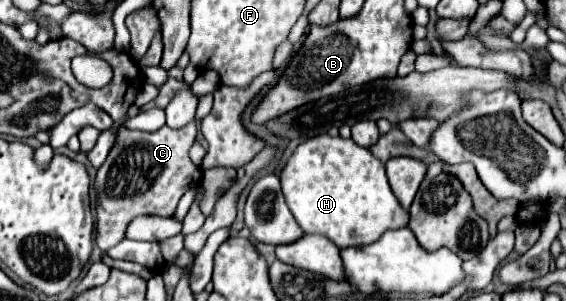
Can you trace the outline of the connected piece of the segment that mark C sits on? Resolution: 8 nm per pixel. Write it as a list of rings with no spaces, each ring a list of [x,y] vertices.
[[[212,94],[200,96],[200,104],[192,124],[184,128],[162,126],[156,132],[140,132],[120,128],[116,144],[96,174],[96,244],[102,252],[126,238],[126,228],[136,216],[174,216],[178,200],[184,192],[198,184],[196,174],[202,174],[192,164],[188,150],[196,140],[198,122],[212,110]]]

